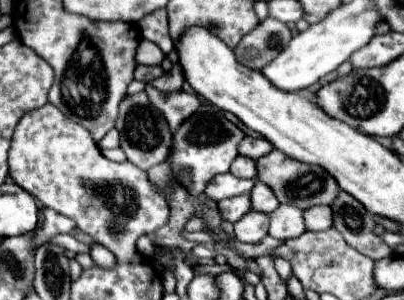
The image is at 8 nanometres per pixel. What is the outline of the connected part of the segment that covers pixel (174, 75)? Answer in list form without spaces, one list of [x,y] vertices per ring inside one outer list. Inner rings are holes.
[[[173,65],[173,69],[169,73],[165,73],[163,77],[151,81],[149,85],[153,85],[155,89],[163,91],[163,93],[173,93],[173,91],[179,91],[181,85],[183,85],[183,73],[181,73],[181,67],[179,65]]]

